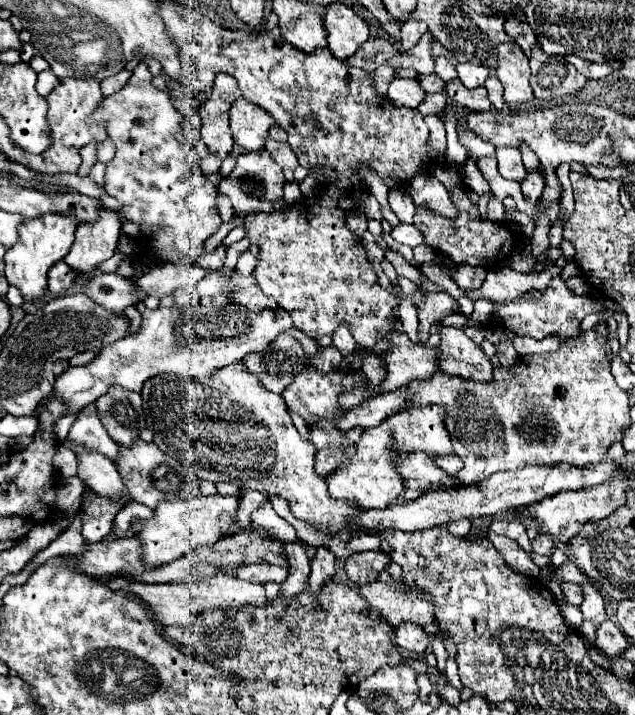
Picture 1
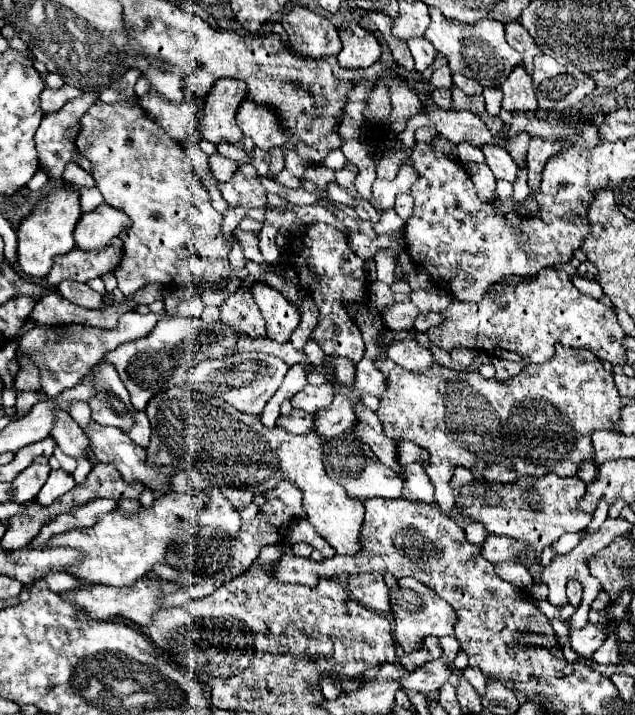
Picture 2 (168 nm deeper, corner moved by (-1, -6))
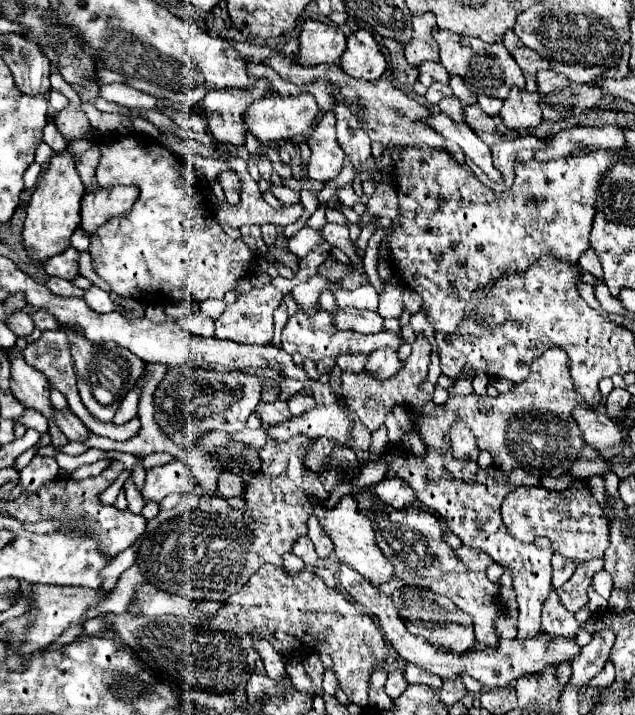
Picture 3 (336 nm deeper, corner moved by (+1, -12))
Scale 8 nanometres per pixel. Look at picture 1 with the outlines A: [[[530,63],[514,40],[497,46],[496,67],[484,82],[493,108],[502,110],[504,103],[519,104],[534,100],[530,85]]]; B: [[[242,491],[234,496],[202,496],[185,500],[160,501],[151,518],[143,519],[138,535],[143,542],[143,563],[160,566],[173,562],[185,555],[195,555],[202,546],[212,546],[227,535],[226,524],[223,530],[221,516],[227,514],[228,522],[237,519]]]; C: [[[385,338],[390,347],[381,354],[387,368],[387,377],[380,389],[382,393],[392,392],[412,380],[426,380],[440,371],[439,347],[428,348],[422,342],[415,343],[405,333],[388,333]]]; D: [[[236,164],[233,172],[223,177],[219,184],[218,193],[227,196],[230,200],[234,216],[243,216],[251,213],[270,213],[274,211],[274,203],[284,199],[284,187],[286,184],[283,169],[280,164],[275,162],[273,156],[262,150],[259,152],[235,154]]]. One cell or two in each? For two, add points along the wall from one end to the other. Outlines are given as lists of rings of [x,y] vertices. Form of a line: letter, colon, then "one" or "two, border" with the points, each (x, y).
A: two, border (493, 72), (503, 88), (505, 102)
B: one
C: one
D: one

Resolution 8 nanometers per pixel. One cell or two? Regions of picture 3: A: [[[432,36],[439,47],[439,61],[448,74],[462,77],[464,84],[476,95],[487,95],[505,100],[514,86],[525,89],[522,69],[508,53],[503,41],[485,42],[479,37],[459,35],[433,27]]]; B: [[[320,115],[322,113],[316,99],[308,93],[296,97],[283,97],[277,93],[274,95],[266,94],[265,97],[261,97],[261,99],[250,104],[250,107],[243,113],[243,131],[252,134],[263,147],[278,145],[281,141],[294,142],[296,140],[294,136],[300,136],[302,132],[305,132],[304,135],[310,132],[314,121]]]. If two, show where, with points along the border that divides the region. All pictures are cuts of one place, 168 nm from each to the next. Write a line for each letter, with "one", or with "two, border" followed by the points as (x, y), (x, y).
A: one
B: one

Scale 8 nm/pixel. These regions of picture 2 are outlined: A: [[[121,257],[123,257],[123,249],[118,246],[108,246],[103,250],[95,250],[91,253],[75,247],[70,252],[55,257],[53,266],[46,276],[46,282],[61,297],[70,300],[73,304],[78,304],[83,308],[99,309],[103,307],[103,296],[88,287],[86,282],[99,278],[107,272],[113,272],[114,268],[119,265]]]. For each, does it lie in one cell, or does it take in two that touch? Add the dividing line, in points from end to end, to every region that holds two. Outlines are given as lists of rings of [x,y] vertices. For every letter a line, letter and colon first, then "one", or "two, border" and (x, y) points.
A: two, border (85, 283), (66, 279), (55, 290)

